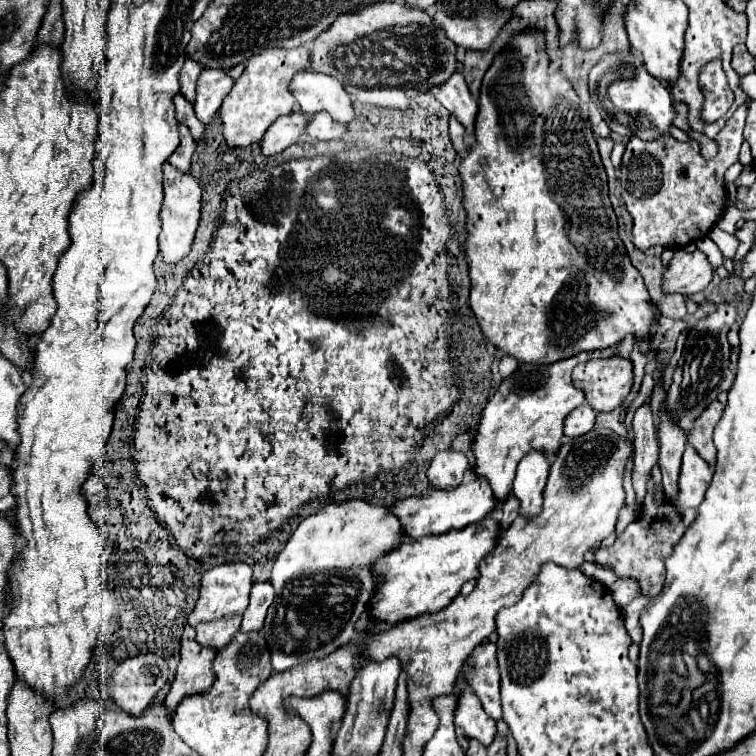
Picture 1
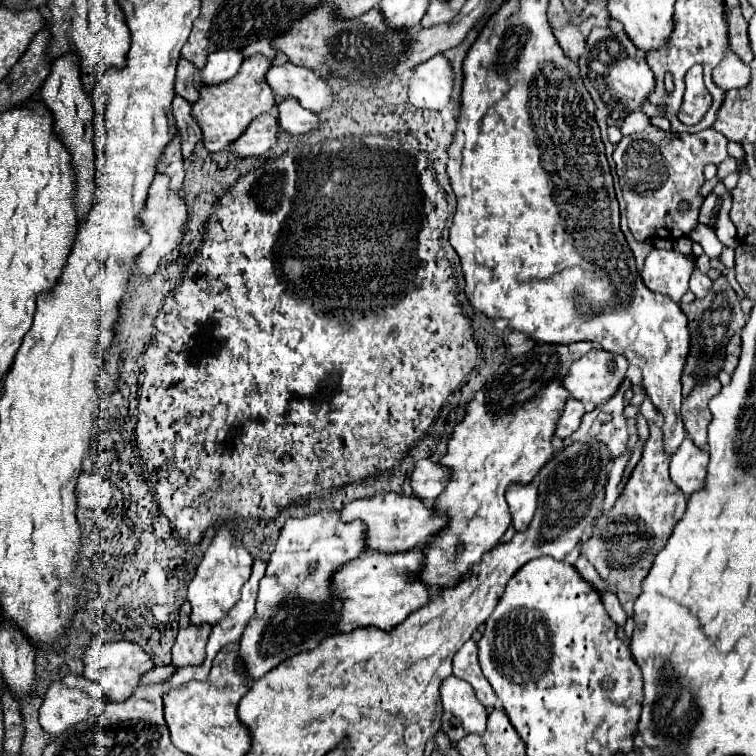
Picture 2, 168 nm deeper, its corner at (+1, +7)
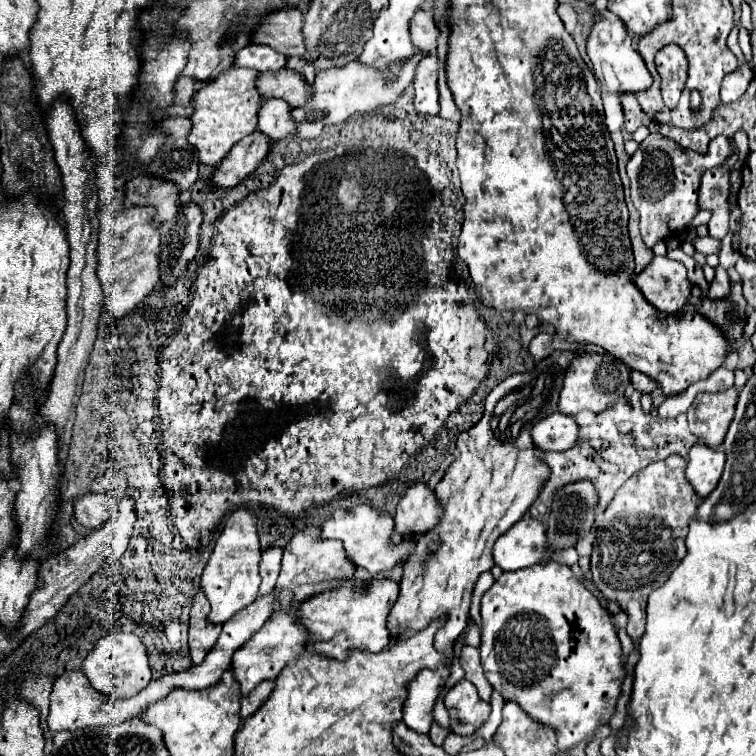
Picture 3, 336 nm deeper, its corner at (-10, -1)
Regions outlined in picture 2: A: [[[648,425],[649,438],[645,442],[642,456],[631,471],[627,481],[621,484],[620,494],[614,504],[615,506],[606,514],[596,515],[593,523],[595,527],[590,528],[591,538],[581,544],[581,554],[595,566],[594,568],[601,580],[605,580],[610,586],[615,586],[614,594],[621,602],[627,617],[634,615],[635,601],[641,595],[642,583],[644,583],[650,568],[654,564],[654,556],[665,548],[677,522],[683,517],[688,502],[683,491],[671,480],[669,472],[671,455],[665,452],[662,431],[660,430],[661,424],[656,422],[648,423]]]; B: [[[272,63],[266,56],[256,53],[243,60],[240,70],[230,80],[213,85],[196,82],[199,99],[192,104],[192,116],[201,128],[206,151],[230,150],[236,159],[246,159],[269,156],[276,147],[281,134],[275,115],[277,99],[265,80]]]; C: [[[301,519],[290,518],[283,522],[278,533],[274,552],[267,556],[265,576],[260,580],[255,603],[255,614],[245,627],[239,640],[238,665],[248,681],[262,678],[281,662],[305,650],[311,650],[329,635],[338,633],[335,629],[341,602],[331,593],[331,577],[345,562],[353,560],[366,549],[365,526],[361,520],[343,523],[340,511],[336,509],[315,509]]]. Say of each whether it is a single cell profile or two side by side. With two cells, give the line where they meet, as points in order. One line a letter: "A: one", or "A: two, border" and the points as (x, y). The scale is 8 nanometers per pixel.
A: one
B: two, border (274, 112), (258, 115), (230, 144), (229, 149)
C: one

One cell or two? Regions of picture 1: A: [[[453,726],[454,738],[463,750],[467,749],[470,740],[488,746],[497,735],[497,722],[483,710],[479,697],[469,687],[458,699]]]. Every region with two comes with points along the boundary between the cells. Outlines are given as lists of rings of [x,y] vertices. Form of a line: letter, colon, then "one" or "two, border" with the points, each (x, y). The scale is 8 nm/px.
A: one

